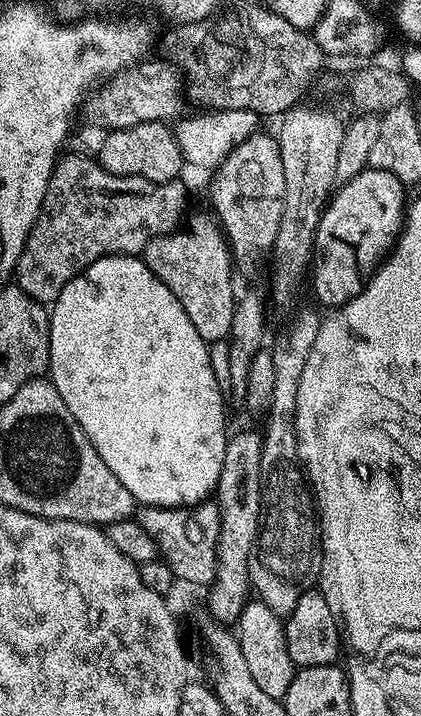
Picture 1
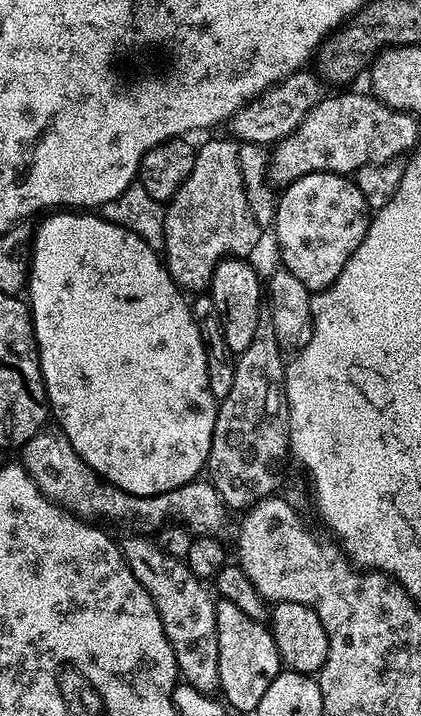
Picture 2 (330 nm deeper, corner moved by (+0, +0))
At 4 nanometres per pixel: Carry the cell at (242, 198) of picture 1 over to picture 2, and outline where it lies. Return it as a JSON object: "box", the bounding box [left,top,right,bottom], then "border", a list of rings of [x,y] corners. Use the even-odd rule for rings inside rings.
{"box":[206,310,290,510],"border":[[[268,310],[261,311],[258,318],[258,330],[254,330],[254,338],[245,352],[235,357],[234,386],[230,386],[230,394],[219,401],[214,422],[212,445],[206,465],[206,476],[216,487],[222,498],[224,507],[229,510],[247,510],[254,507],[259,500],[275,496],[284,484],[284,471],[290,464],[290,445],[288,443],[288,396],[284,393],[284,374],[286,356],[278,342],[278,334],[274,334],[274,322]]]}

